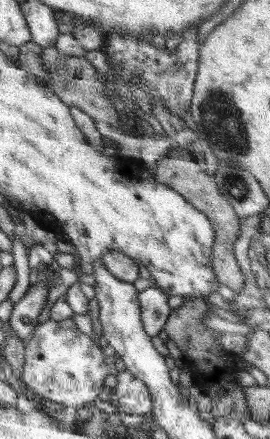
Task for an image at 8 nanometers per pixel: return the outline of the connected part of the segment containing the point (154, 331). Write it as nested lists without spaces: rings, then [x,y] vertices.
[[[154,286],[140,291],[139,298],[146,332],[150,336],[162,336],[173,313],[170,296],[162,288]]]

